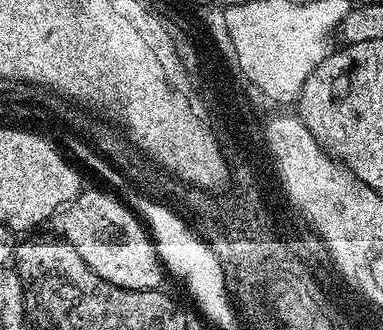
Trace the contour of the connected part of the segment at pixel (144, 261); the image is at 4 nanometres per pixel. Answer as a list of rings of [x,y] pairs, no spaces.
[[[82,190],[81,194],[69,206],[57,212],[51,227],[57,230],[54,232],[60,238],[73,246],[75,253],[79,253],[79,257],[83,257],[83,261],[87,261],[87,265],[91,265],[91,269],[95,269],[95,273],[99,273],[99,277],[103,277],[103,281],[111,281],[111,285],[119,285],[123,289],[158,290],[162,286],[163,266],[156,253],[153,239],[146,230],[146,224],[128,209],[116,194],[106,191]]]

